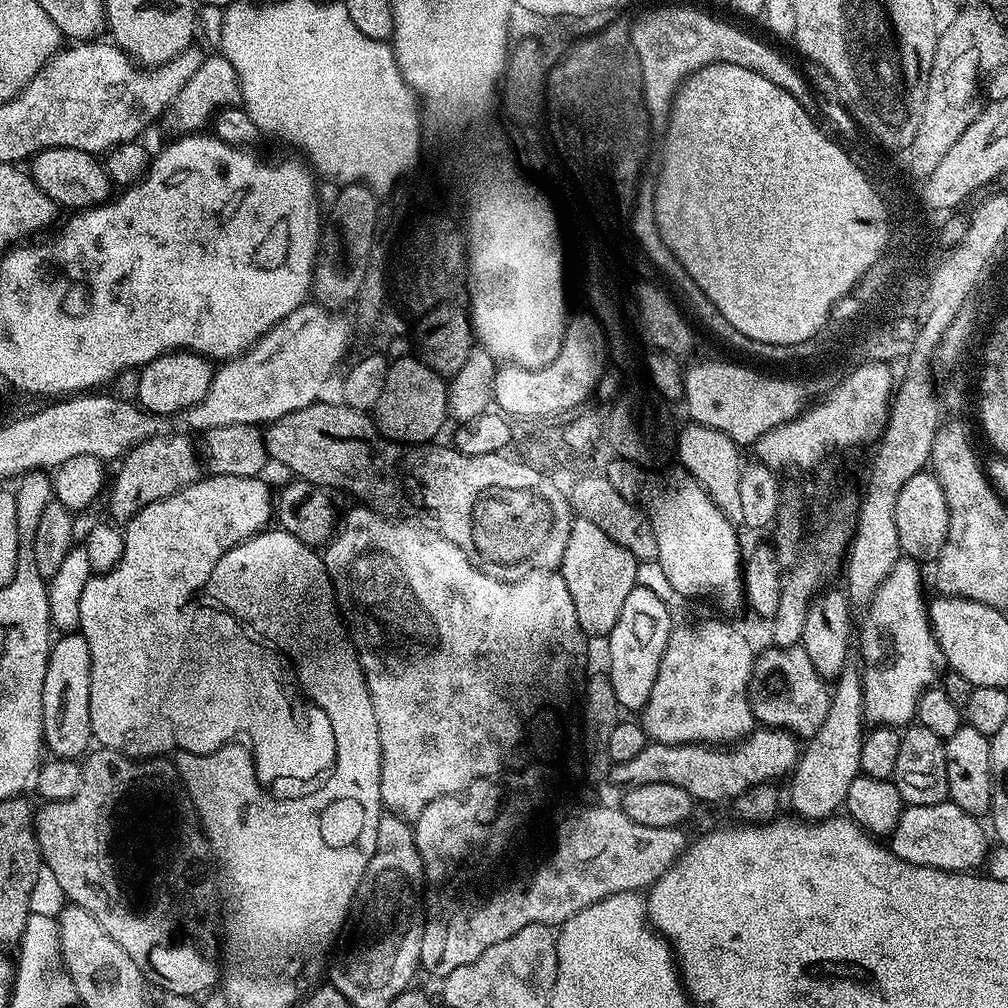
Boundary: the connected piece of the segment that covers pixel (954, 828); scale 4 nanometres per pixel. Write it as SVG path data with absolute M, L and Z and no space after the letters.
M951 802L943 804L914 804L902 816L890 836L890 847L896 856L912 864L925 864L947 872L972 872L985 863L990 855L983 823Z

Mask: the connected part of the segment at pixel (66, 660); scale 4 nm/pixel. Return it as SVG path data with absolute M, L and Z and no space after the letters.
M79 631L69 632L59 638L61 640L51 641L46 678L42 682L43 743L47 751L49 748L53 752L53 757L76 758L89 747L88 740L90 744L93 739L90 722L90 646L86 646L86 638Z

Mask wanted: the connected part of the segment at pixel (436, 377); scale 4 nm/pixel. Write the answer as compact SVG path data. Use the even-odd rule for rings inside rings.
M404 356L401 360L394 359L387 365L382 383L378 388L378 409L384 424L393 432L395 439L407 442L412 446L420 446L431 436L440 432L446 421L447 398L446 384L440 373L428 367L423 360Z

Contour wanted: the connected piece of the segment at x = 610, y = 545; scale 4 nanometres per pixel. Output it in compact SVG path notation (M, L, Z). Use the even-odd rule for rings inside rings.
M572 521L570 542L564 551L564 557L558 569L560 577L566 582L578 610L578 622L589 637L607 637L620 621L626 598L638 586L638 561L630 550L610 538L594 522Z

